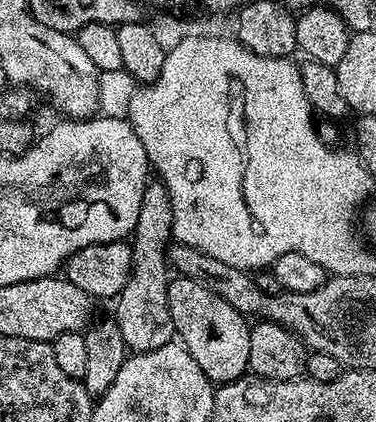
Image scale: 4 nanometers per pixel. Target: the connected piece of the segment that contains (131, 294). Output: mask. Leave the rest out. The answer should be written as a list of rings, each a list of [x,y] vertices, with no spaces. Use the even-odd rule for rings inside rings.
[[[157,179],[147,180],[144,187],[144,196],[140,198],[140,215],[136,219],[136,227],[132,234],[132,272],[128,283],[118,292],[112,319],[120,327],[120,335],[124,337],[124,343],[131,354],[147,353],[156,347],[164,347],[175,336],[172,315],[168,307],[168,287],[171,278],[168,274],[168,253],[164,248],[172,241],[172,195],[168,195],[168,187],[163,181]]]

